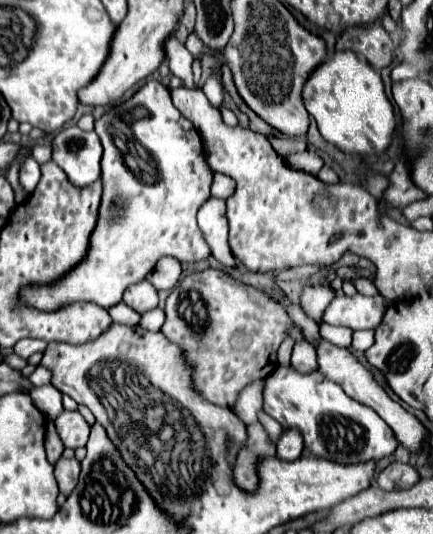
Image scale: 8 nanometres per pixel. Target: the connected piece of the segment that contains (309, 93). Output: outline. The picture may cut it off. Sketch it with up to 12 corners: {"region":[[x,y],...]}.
{"region":[[336,50],[310,72],[302,102],[322,138],[382,152],[396,118],[382,78]]}

